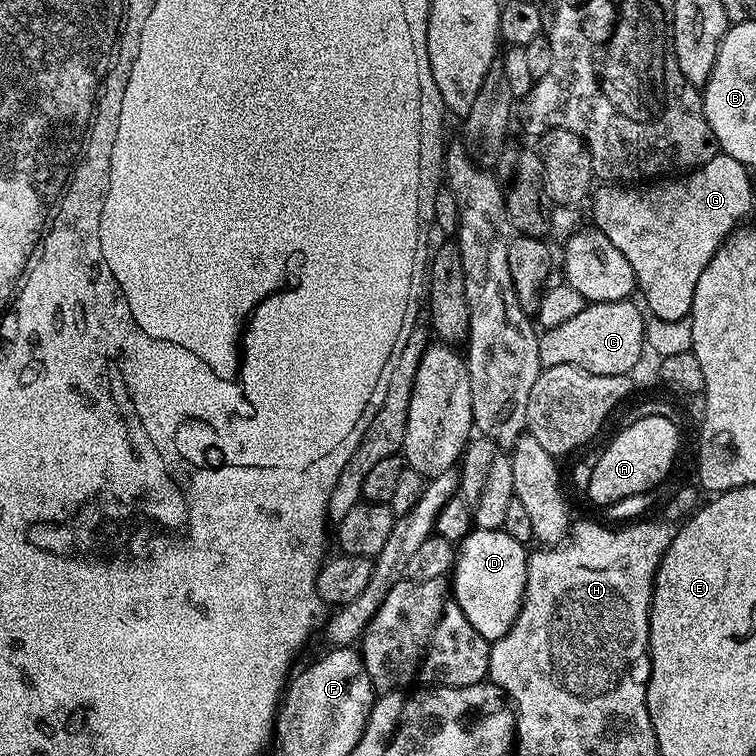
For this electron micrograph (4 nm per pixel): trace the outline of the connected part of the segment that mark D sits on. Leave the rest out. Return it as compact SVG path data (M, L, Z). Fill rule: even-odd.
M476 528L468 533L465 540L459 541L455 549L455 564L450 571L452 592L458 606L462 606L462 614L466 614L470 626L474 626L474 630L478 630L478 634L482 634L482 638L489 642L502 638L518 618L526 590L528 553L529 549L522 542L510 538L510 534L499 528Z

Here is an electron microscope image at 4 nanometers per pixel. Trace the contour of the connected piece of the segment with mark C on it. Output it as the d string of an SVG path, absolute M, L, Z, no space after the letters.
M629 298L618 302L585 303L582 314L574 314L562 326L547 329L540 336L540 363L544 368L573 364L590 374L627 376L646 352L645 313Z

